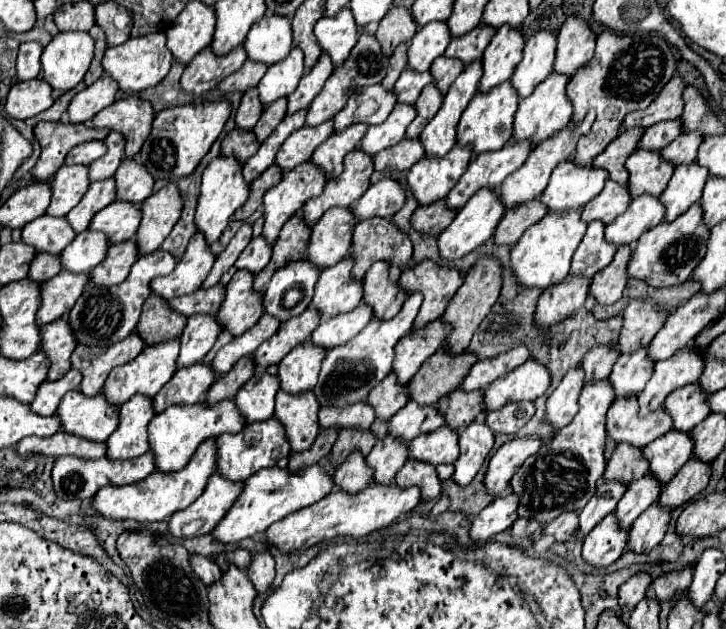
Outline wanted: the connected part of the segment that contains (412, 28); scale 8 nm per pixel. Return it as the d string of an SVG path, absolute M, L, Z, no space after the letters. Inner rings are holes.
M391 6L391 10L379 22L375 38L381 44L383 54L391 56L393 50L403 42L409 42L415 36L415 32L417 32L417 26L415 26L411 14L407 12L407 8Z

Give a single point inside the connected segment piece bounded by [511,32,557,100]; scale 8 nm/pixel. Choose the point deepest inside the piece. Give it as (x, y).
(539, 53)

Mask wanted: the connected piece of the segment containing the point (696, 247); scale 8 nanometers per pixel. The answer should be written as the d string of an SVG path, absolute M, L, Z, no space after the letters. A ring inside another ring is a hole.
M699 204L691 206L685 214L681 214L675 222L661 222L659 226L647 230L643 238L633 248L631 260L627 264L627 276L647 282L653 288L665 288L665 286L679 286L687 282L695 266L701 262L705 254L707 244L707 226L701 222L701 210Z

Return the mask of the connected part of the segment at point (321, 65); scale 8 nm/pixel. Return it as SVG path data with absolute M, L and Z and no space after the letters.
M323 54L319 58L319 62L301 78L295 94L291 94L289 100L289 106L287 106L287 116L289 114L295 114L299 110L305 110L311 106L311 102L315 100L315 96L323 90L323 84L327 82L327 78L331 76L333 72L333 66L331 66L331 60Z

